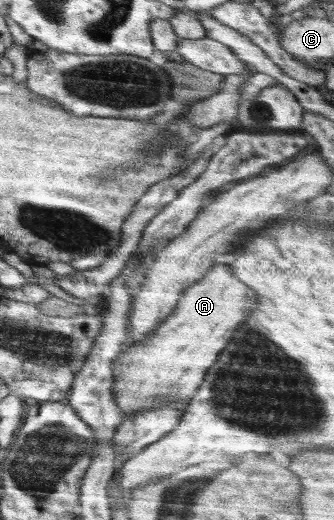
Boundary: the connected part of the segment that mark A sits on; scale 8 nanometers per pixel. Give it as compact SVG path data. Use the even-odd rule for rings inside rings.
M220 263L212 266L201 280L182 294L176 311L164 322L160 322L160 326L156 326L156 330L145 339L144 343L130 345L114 360L112 393L116 397L116 405L126 414L132 414L138 410L161 410L180 396L192 397L202 384L206 371L218 360L218 355L228 347L234 330L248 319L252 310L256 310L256 306L258 306L258 298L248 286L244 285L244 282L232 274L230 266Z

